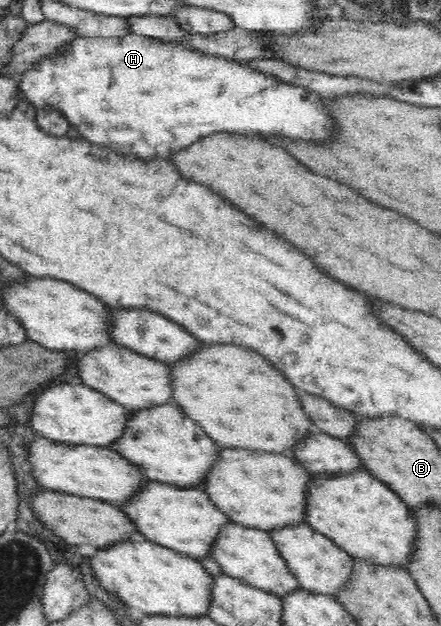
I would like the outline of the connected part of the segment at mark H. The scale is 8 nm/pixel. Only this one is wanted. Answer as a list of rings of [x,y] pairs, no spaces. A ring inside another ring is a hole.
[[[132,33],[126,38],[80,36],[61,54],[41,59],[32,69],[17,77],[22,95],[37,109],[48,106],[60,108],[71,126],[78,128],[92,143],[128,153],[132,151],[130,145],[138,137],[136,153],[140,153],[140,159],[152,159],[154,155],[166,159],[172,151],[198,141],[202,135],[218,131],[246,131],[292,141],[308,141],[314,145],[332,145],[334,139],[340,137],[333,111],[317,91],[302,84],[284,83],[278,76],[261,72],[248,62],[238,62],[146,35]],[[118,131],[124,133],[120,139],[114,135]]]

